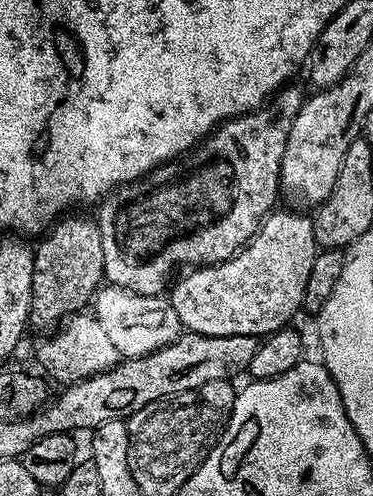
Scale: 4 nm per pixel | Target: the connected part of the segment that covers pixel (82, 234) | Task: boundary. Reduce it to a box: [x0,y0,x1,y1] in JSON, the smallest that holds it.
[30,214,104,330]

